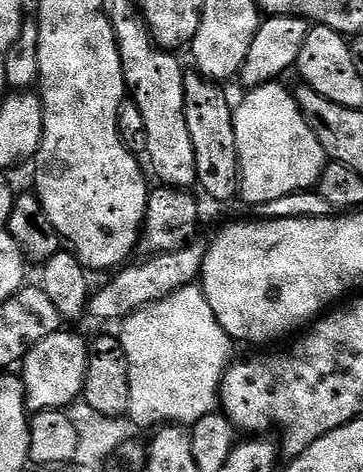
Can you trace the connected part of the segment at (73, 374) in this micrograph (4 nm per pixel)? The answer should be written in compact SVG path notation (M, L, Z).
M62 331L47 335L43 343L35 343L35 347L31 347L19 365L19 376L25 385L25 406L30 414L48 409L68 410L69 404L84 394L89 346L90 342L84 341L79 334Z

